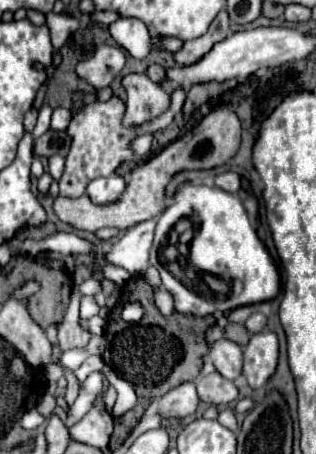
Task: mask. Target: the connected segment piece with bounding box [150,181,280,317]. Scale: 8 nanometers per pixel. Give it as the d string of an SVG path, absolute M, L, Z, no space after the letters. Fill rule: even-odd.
M190 181L184 183L174 193L174 203L166 207L166 211L160 215L160 219L156 223L154 245L150 251L150 265L154 265L160 271L162 285L174 295L174 305L176 305L178 313L190 313L190 315L204 317L204 315L212 315L214 311L232 311L242 305L252 305L252 303L262 303L262 301L274 299L280 289L278 271L276 271L264 243L256 235L254 227L250 225L242 201L236 199L232 193L226 193L224 189L196 185ZM182 217L188 217L192 221L192 225L196 225L196 229L194 229L196 233L188 245L186 265L192 267L194 271L204 271L204 273L212 273L212 275L230 275L232 279L242 281L242 291L236 297L218 299L218 301L202 299L192 289L188 289L180 279L176 279L168 269L162 269L160 251L168 243L168 231L172 231L174 223Z

